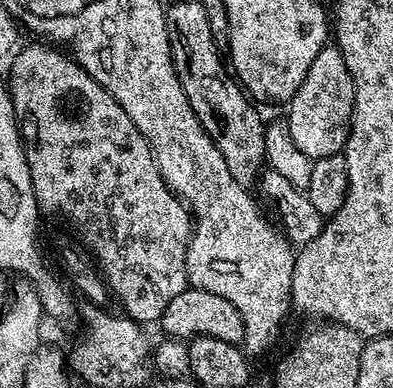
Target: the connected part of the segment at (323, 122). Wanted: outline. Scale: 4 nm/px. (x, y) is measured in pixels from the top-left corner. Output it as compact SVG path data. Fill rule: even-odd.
M324 47L313 59L313 67L309 67L309 75L305 75L301 87L291 96L291 110L285 114L293 143L312 159L342 153L351 130L354 98L353 79L341 51L338 47Z

